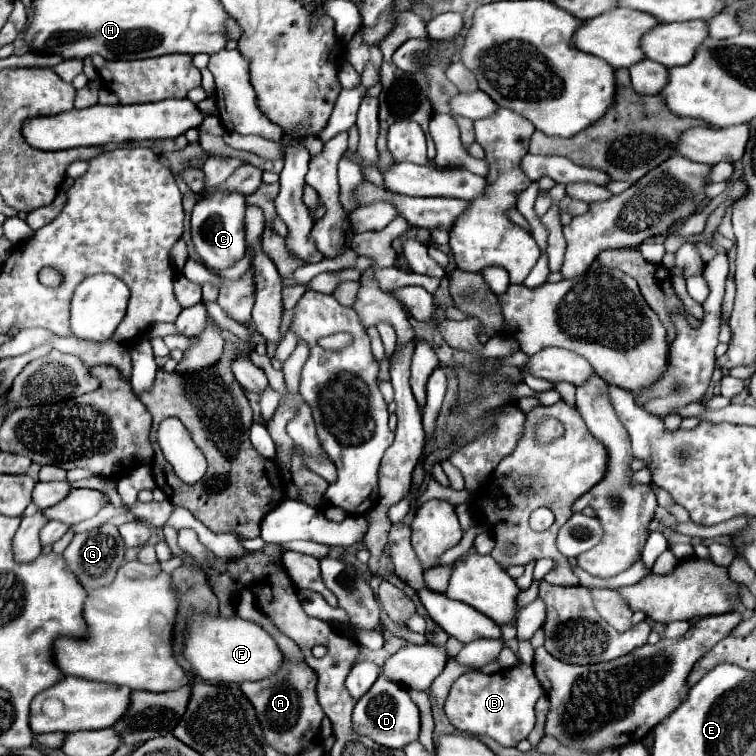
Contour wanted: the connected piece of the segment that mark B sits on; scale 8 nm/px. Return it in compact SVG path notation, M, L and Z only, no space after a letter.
M518 664L514 668L502 668L496 674L466 672L450 688L444 712L450 724L458 732L472 736L490 736L502 746L516 746L520 740L528 738L534 728L534 704L546 692L540 686L538 678L530 664Z

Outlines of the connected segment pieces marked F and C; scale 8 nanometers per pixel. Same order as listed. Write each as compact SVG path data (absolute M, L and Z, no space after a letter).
M194 614L190 618L190 626L186 630L186 644L184 644L184 656L192 664L192 672L210 684L242 684L248 680L264 680L272 674L276 674L282 666L282 650L278 648L276 640L256 622L242 620L240 616L222 618L222 616L210 616L210 614Z
M214 192L208 198L201 198L192 210L192 242L202 264L224 270L236 264L246 254L242 216L246 210L246 196L240 192Z

